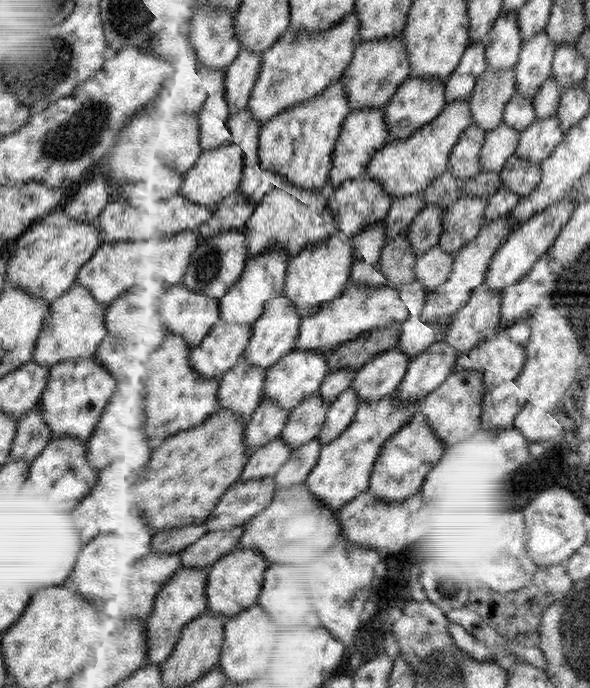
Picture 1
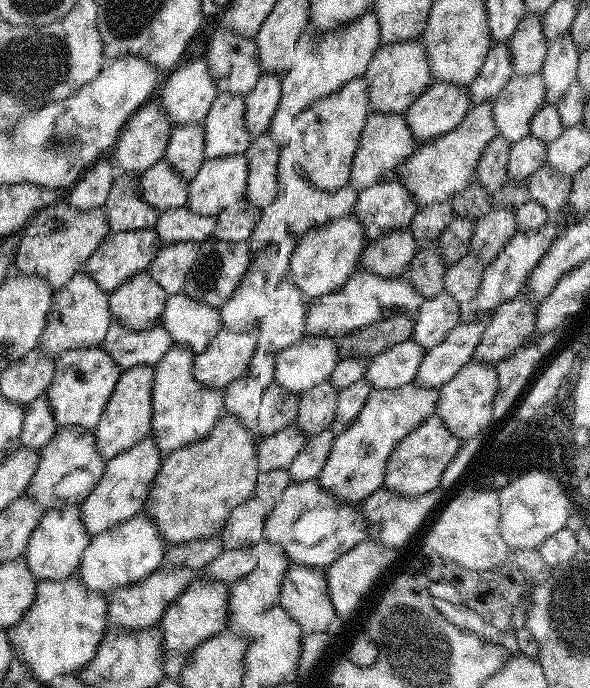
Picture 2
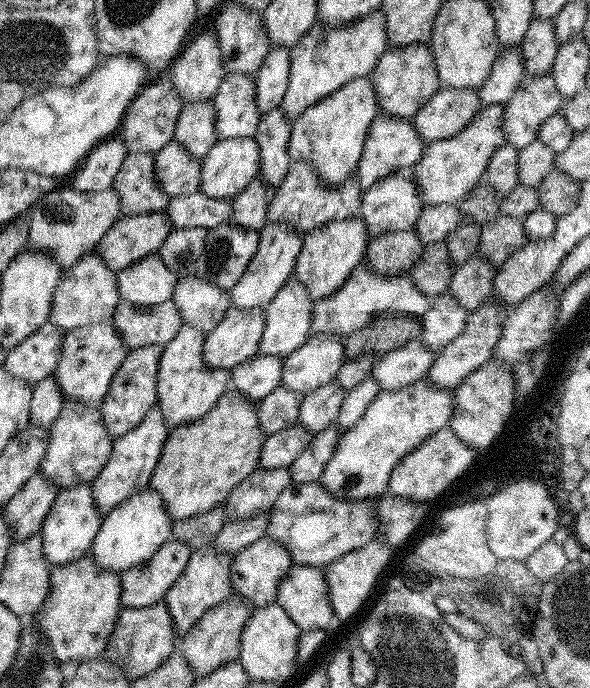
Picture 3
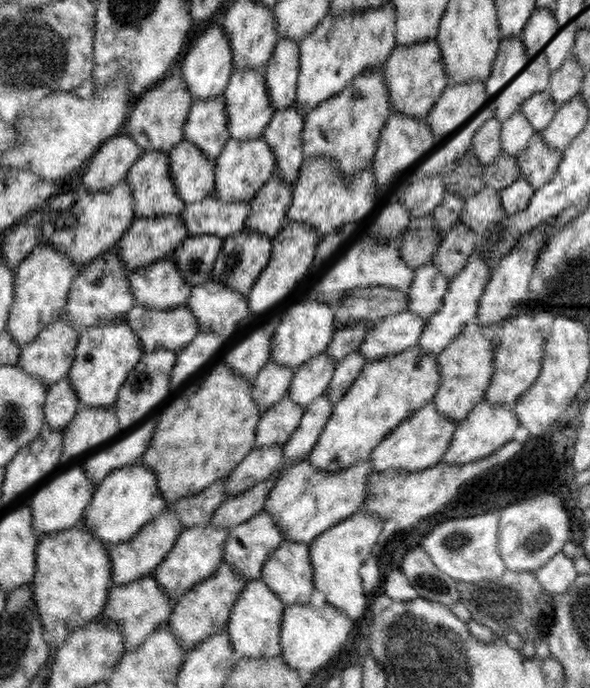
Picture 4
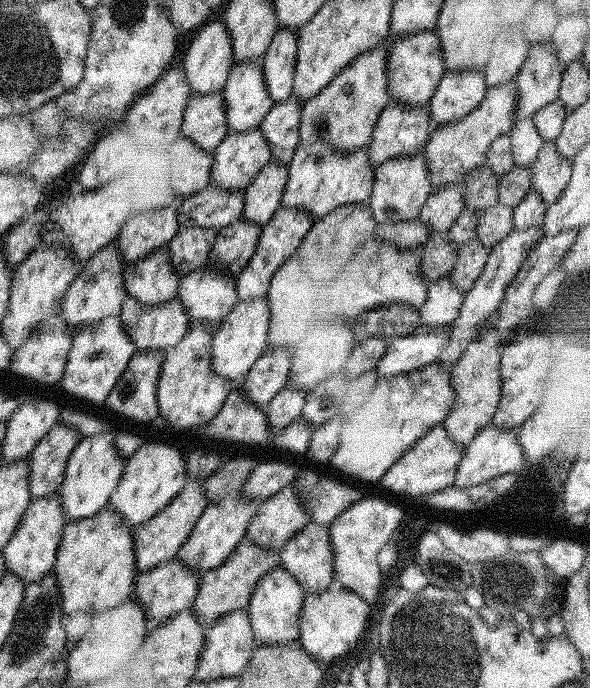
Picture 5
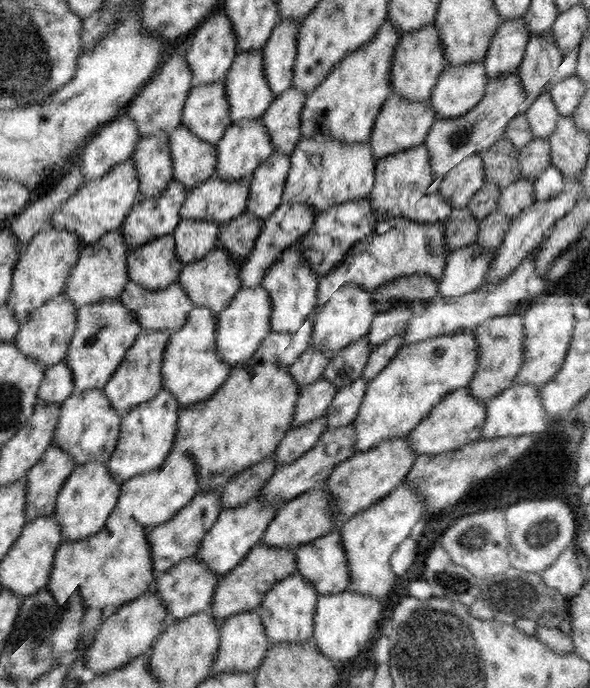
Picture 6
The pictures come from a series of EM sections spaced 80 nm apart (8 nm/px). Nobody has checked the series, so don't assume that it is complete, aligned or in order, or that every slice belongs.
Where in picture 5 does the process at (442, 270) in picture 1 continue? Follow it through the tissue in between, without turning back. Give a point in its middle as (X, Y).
(473, 256)

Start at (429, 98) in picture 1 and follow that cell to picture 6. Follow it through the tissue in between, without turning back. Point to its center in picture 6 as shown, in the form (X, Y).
(463, 86)

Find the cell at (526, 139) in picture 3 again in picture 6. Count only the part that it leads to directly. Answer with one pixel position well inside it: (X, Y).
(541, 69)

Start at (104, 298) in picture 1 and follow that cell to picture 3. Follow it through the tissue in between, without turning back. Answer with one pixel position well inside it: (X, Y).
(131, 238)

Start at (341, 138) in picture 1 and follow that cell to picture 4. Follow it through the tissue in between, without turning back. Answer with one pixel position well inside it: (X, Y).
(405, 144)

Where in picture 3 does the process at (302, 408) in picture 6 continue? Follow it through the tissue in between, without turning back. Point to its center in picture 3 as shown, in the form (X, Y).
(279, 450)

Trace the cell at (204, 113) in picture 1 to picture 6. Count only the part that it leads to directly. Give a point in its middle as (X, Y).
(248, 90)

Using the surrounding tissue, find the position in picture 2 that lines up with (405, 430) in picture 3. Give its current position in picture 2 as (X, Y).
(404, 418)

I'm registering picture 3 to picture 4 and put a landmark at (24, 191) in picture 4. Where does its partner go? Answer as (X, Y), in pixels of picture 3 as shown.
(22, 187)

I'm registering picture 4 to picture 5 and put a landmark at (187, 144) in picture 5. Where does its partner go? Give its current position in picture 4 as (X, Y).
(198, 141)

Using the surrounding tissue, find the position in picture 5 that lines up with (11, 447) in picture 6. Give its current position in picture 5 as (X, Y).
(27, 410)

